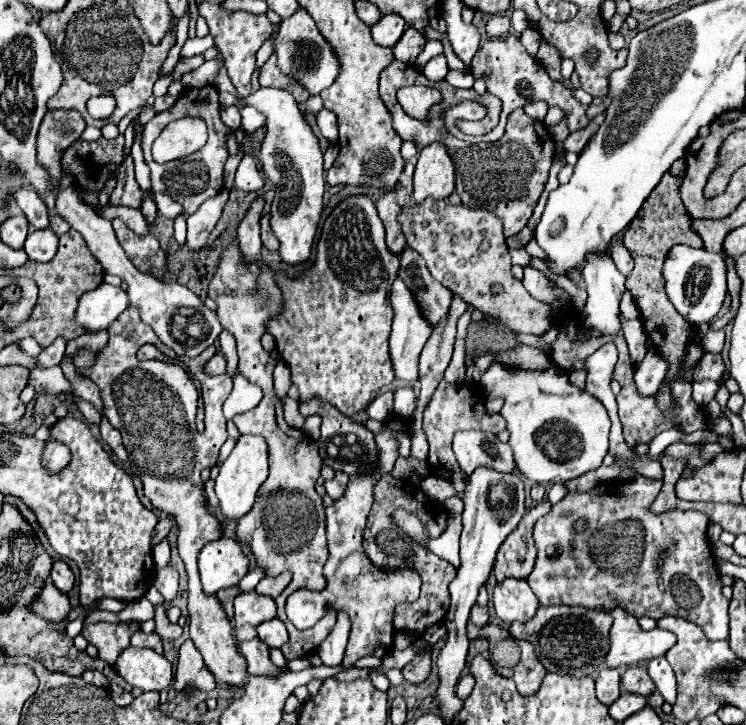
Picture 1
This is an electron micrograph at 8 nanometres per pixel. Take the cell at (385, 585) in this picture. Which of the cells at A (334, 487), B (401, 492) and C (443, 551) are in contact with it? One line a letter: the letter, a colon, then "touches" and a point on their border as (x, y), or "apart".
A: touches (345, 490)
B: touches (388, 567)
C: apart

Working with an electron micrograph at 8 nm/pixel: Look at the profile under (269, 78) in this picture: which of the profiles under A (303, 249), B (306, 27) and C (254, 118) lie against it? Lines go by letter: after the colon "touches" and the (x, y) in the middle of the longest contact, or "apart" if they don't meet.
A: touches (282, 88)
B: touches (290, 77)
C: apart

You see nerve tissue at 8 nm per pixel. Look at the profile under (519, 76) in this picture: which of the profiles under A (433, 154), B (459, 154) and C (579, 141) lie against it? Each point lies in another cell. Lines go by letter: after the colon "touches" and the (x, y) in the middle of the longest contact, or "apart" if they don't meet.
A: apart
B: touches (504, 127)
C: touches (580, 128)

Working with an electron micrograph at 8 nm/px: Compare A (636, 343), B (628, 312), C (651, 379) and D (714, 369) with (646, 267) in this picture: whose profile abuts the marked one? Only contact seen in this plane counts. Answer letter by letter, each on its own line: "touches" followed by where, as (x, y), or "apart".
A: touches (644, 330)
B: touches (635, 302)
C: touches (663, 358)
D: touches (692, 373)

